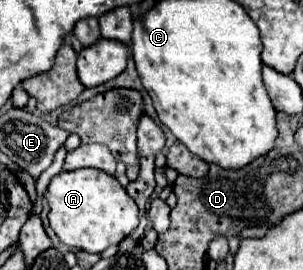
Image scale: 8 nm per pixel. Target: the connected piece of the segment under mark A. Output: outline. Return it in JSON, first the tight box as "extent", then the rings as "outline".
{"extent":[45,169,139,253],"outline":[[[77,169],[77,171],[61,171],[51,179],[45,193],[47,205],[49,205],[49,225],[59,237],[61,243],[83,249],[87,253],[103,253],[111,245],[119,245],[139,223],[139,209],[135,201],[127,195],[127,191],[119,185],[119,181],[113,175],[107,175],[99,169]]]}

